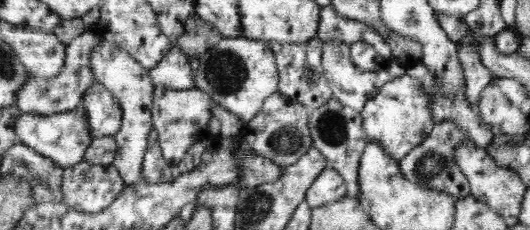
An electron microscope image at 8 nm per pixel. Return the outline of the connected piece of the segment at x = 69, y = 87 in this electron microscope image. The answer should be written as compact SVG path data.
M84 32L77 36L70 45L66 46L64 66L55 77L42 79L30 74L30 80L24 86L24 90L18 92L18 110L22 113L46 116L66 112L80 105L84 92L95 83L90 66L87 66L87 60L91 49L98 44L98 40L100 35L95 32Z

